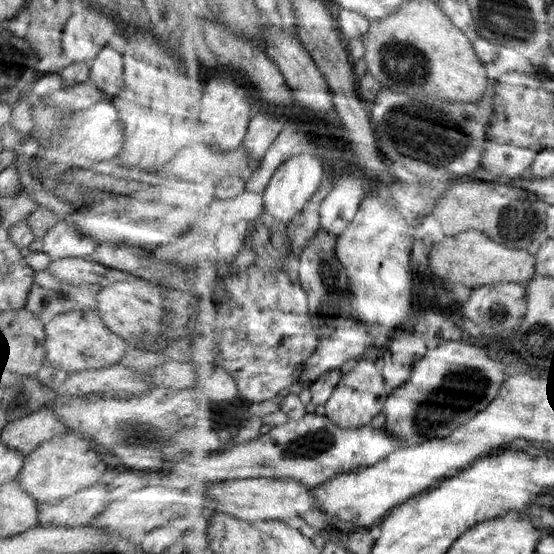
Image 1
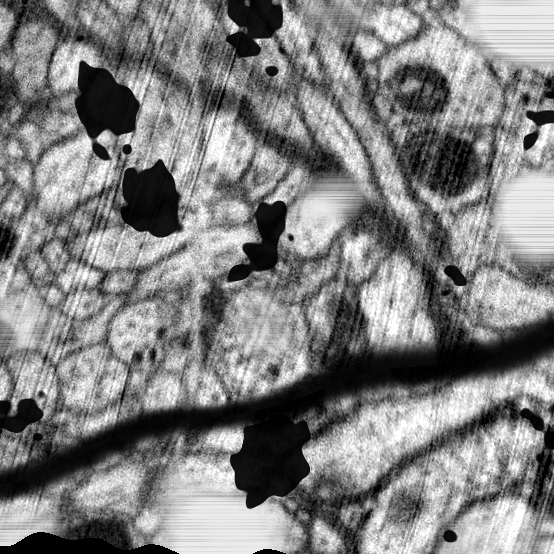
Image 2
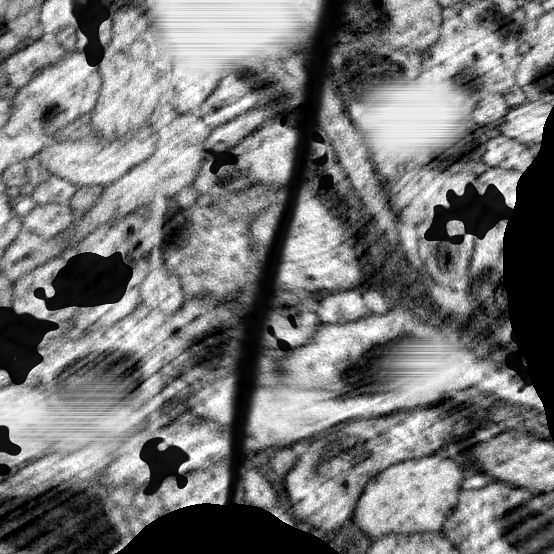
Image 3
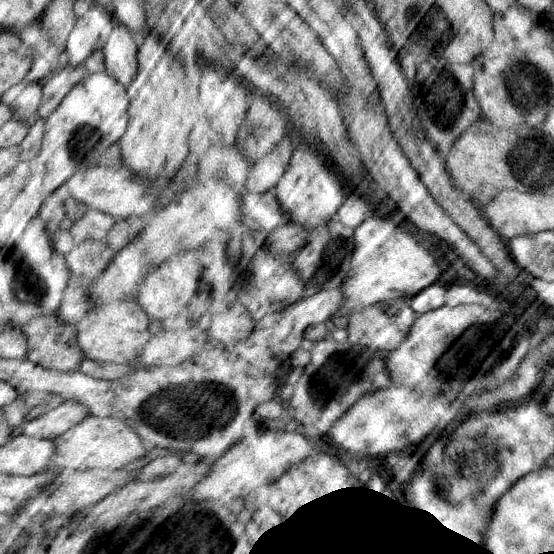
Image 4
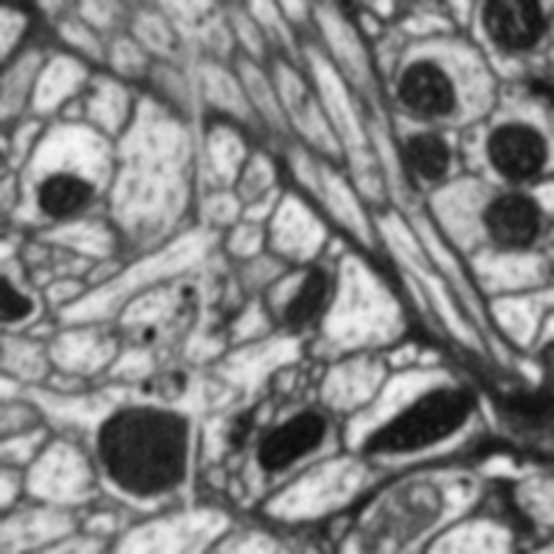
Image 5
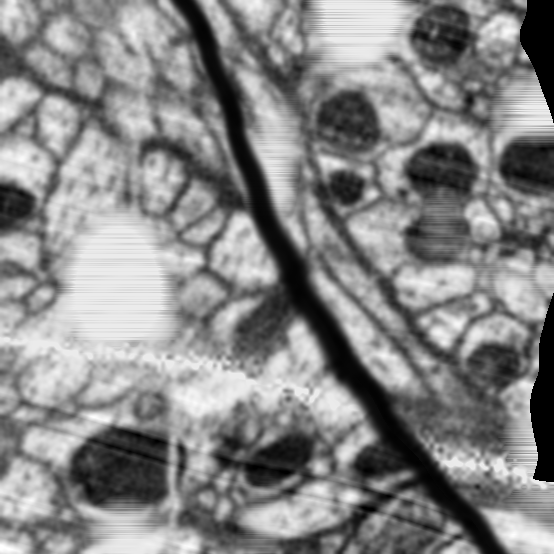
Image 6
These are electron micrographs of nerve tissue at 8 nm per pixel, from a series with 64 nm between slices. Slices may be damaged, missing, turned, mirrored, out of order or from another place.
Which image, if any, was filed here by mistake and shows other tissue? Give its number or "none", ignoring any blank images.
none

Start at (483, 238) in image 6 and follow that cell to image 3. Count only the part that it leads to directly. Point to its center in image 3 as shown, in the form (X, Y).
(491, 111)

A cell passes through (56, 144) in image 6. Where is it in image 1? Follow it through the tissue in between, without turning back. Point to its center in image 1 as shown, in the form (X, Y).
(106, 72)

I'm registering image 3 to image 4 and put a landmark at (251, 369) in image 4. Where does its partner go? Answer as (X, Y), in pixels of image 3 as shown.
(172, 342)

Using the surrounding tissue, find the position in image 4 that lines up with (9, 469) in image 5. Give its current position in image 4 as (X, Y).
(34, 444)

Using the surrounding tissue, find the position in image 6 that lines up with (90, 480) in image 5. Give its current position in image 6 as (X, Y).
(61, 499)

